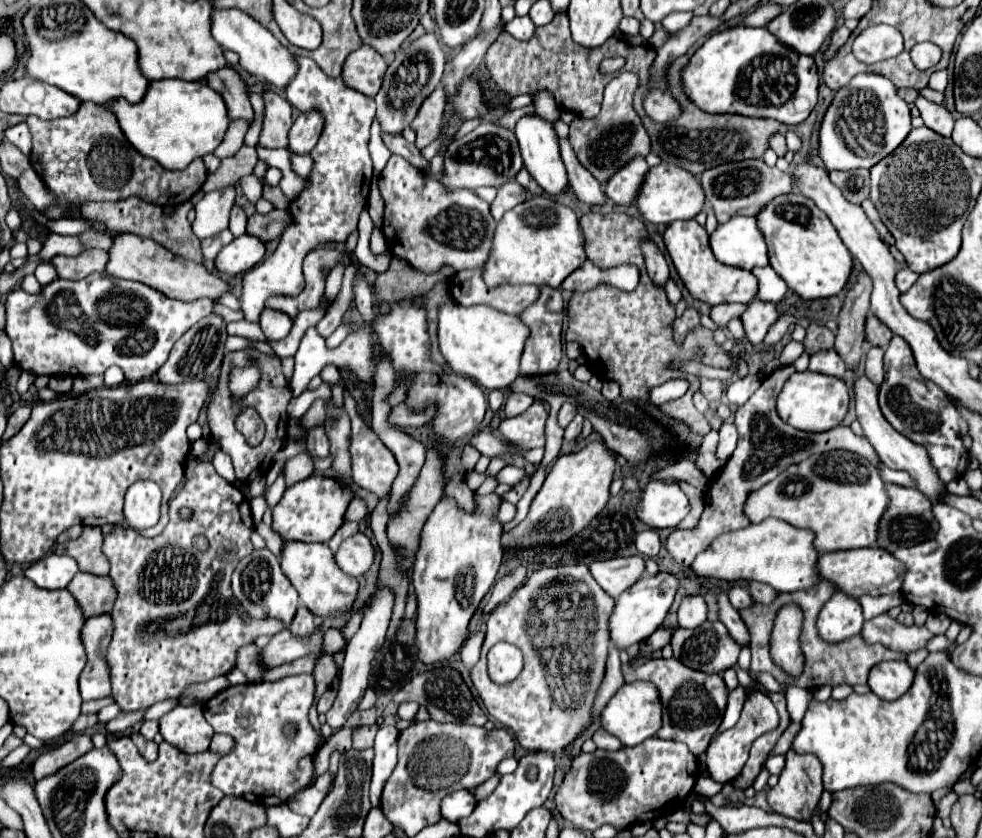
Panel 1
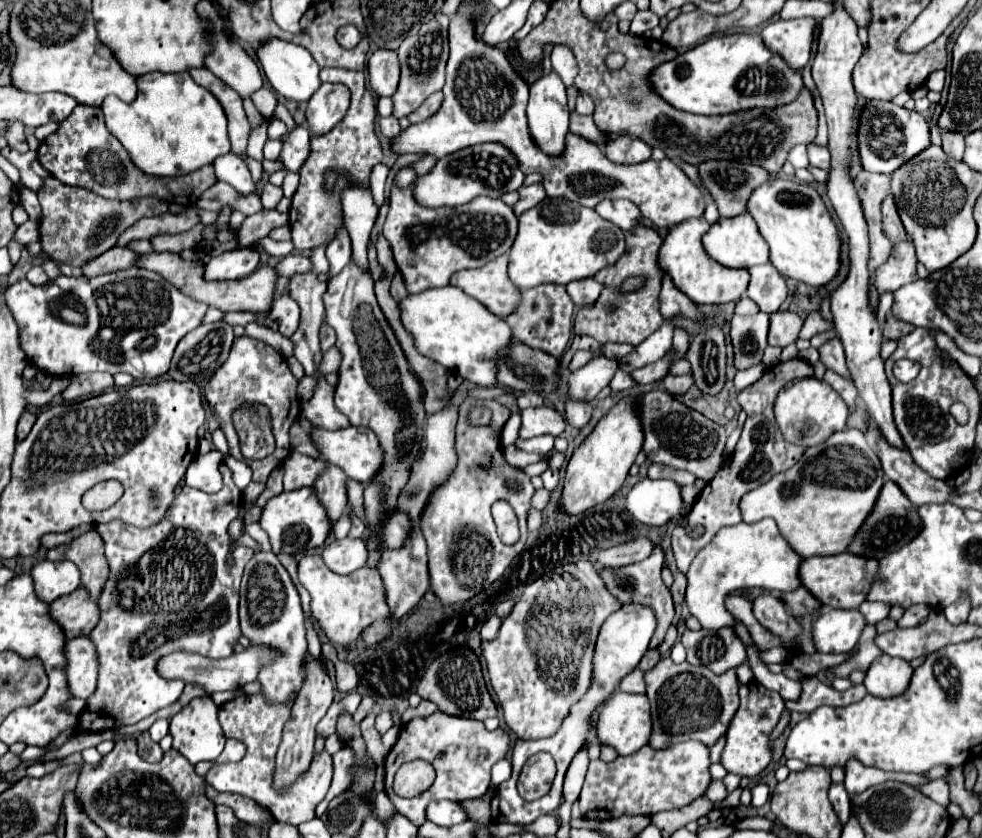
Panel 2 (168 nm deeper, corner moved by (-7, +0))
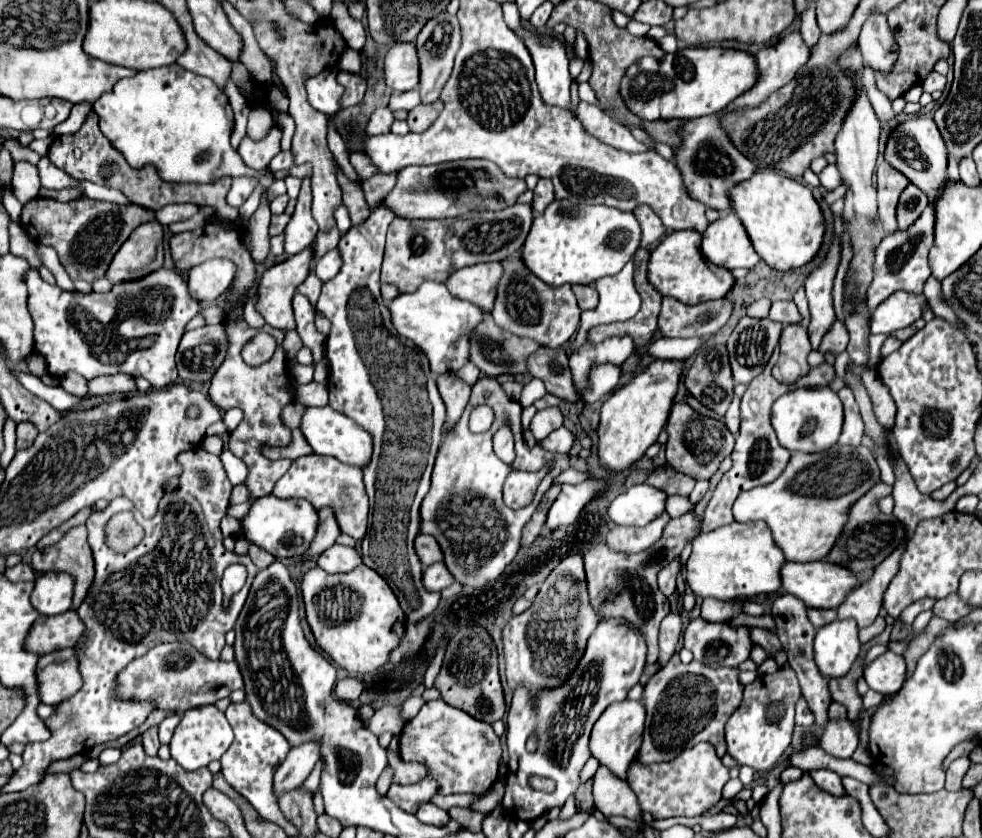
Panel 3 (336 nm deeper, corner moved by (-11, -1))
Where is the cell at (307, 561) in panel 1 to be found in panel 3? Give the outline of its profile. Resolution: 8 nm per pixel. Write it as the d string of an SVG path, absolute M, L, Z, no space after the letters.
M365 564L347 574L309 570L301 580L307 624L319 648L343 670L371 674L379 670L399 646L405 632L405 616L387 582Z

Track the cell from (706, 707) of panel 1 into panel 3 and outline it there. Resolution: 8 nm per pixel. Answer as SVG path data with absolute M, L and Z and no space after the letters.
M673 654L673 658L643 688L639 702L645 706L647 718L637 760L645 766L669 762L685 748L703 740L711 742L723 758L727 752L723 726L737 710L743 696L743 686L739 684L737 674L739 670L735 668L709 668L695 660L685 666L681 664L679 654Z

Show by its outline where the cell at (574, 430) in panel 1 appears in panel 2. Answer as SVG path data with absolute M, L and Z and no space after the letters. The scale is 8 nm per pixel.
M571 397L567 399L567 411L565 411L565 419L571 427L575 429L583 429L589 419L591 419L591 413L593 413L593 407L589 403L575 403L571 401Z

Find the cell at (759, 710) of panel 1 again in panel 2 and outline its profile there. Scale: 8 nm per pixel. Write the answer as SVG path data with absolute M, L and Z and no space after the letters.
M751 681L747 685L739 687L741 705L727 729L727 743L721 755L721 765L739 777L755 777L759 775L769 759L771 759L771 745L767 743L767 735L773 731L775 723L779 721L779 715L783 713L785 705L781 695L775 695L775 691L767 691L759 687L759 683Z

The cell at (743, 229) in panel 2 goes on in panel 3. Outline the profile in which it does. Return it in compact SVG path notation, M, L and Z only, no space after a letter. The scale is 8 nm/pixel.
M733 212L723 214L707 226L703 232L701 252L709 262L727 270L753 268L761 260L753 250L743 224L739 224L739 218Z

